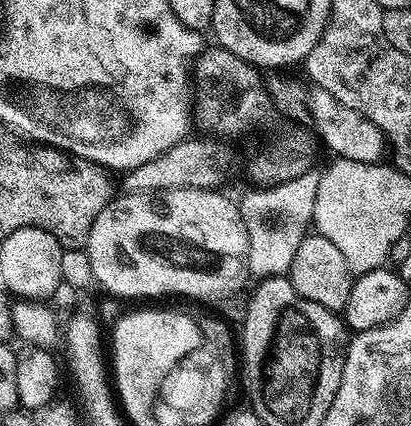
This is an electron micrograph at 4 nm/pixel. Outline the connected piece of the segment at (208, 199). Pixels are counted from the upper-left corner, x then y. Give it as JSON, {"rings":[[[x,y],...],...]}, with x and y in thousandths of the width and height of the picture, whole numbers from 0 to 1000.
{"rings":[[[530,444],[521,446],[399,446],[387,453],[365,455],[314,455],[307,451],[273,462],[255,488],[226,516],[226,535],[212,554],[207,585],[217,601],[217,613],[226,617],[226,648],[234,664],[260,678],[263,692],[282,702],[299,700],[387,700],[394,690],[448,690],[455,700],[543,700],[550,690],[572,690],[589,676],[599,662],[606,662],[601,638],[601,547],[591,509],[582,495],[574,467],[567,462],[550,465],[547,458],[533,455]]]}

